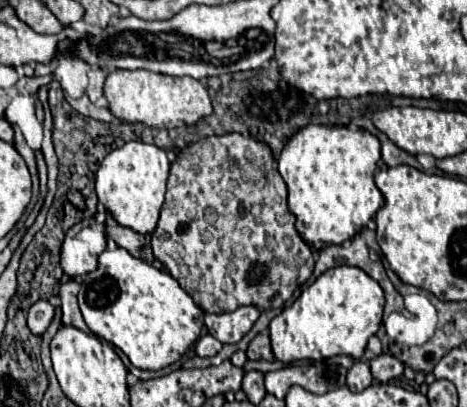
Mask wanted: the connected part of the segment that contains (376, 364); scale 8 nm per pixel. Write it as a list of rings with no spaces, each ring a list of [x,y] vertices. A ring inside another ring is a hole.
[[[378,355],[370,361],[370,369],[372,369],[372,377],[376,381],[390,381],[394,377],[400,377],[404,373],[404,363],[398,361],[394,355]]]

